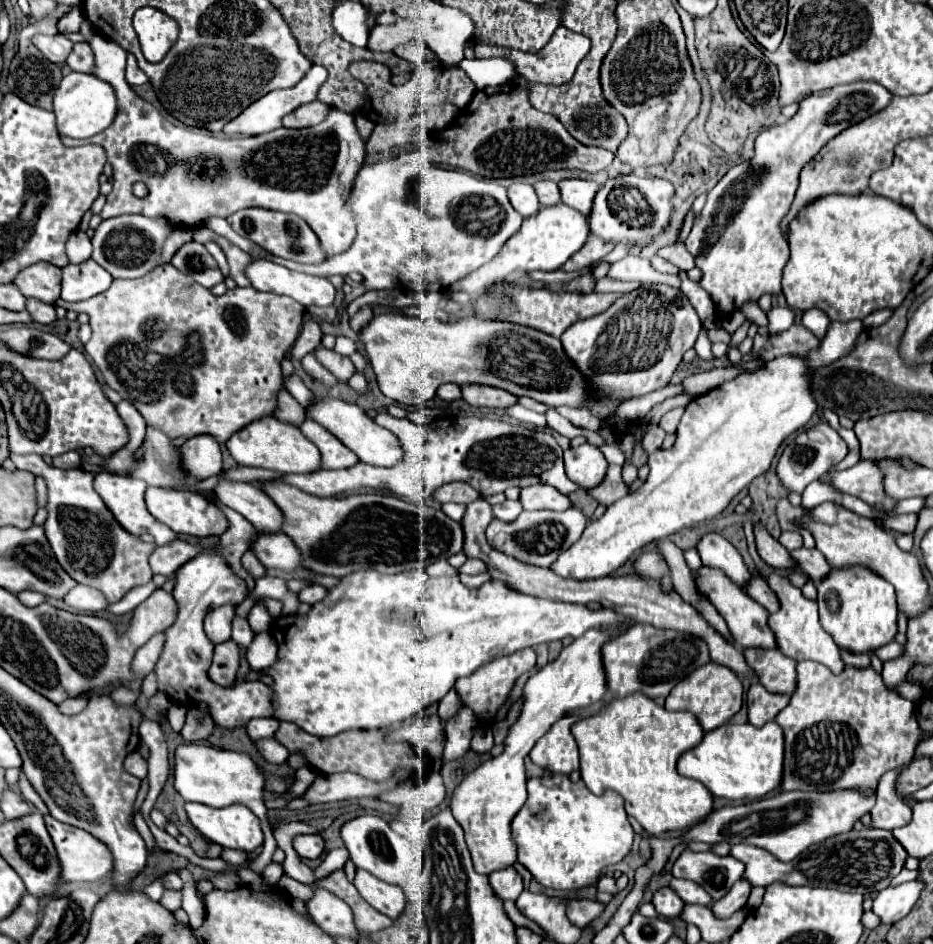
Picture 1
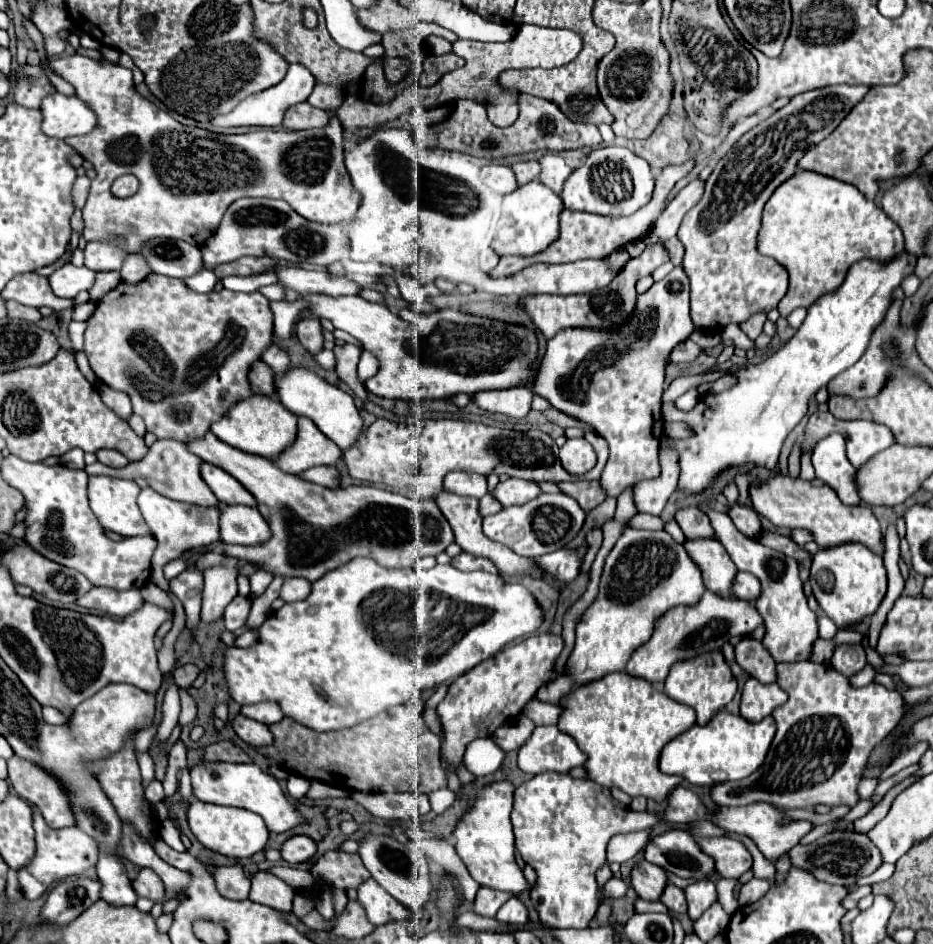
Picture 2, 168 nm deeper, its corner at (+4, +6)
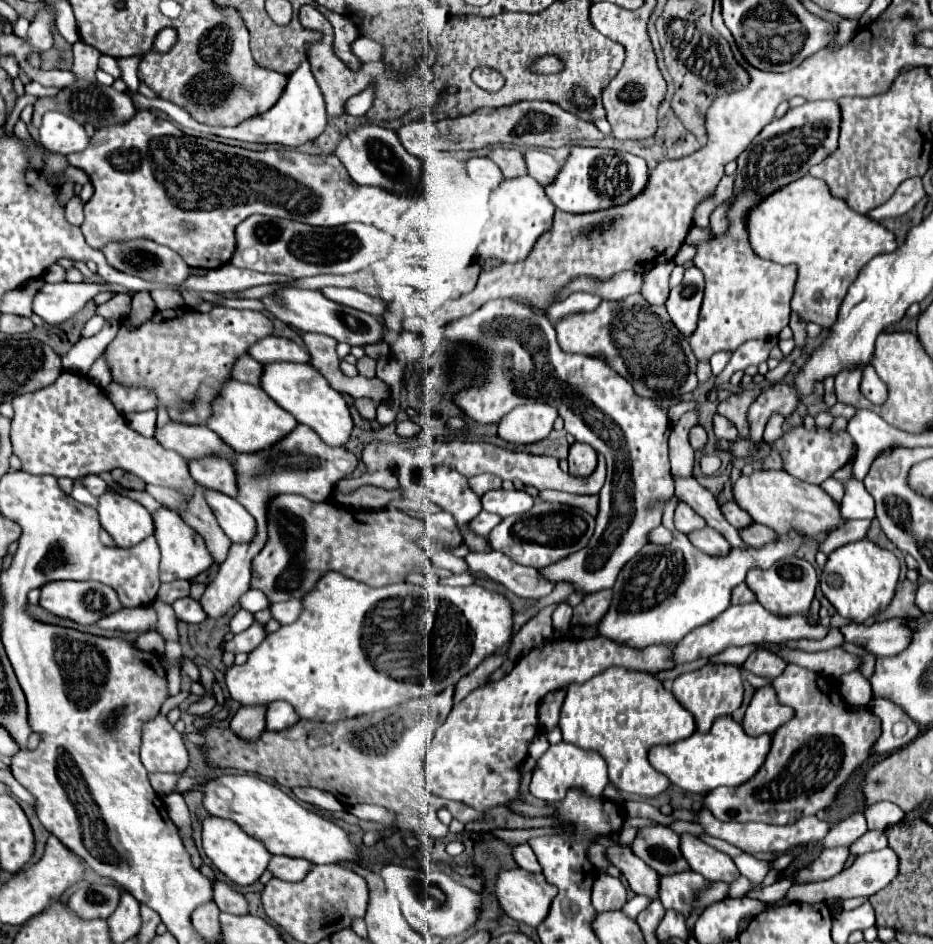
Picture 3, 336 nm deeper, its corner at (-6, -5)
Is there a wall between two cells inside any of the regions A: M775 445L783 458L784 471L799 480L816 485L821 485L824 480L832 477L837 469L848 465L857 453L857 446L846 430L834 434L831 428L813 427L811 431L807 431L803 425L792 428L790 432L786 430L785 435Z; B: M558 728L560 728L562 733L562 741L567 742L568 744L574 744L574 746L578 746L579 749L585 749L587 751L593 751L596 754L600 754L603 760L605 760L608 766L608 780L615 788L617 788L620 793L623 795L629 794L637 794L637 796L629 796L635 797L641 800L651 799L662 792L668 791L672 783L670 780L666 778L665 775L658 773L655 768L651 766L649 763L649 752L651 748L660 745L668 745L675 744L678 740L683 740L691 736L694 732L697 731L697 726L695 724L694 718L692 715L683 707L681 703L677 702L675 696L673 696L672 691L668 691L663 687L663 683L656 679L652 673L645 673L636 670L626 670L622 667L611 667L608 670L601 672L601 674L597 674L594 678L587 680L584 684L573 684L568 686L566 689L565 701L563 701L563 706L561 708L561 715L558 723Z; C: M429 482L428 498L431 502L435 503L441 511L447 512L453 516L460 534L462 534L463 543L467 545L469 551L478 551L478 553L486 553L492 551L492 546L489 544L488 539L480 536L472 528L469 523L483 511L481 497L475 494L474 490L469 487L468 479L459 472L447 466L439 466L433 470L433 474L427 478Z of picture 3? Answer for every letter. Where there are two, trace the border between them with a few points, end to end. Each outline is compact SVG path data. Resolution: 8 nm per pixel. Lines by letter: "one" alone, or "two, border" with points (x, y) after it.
A: one
B: one
C: one

